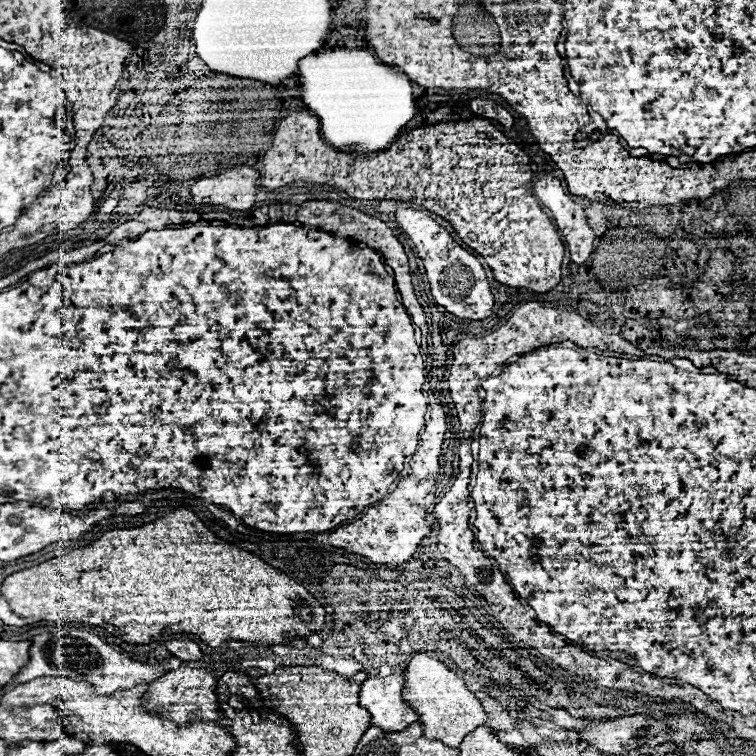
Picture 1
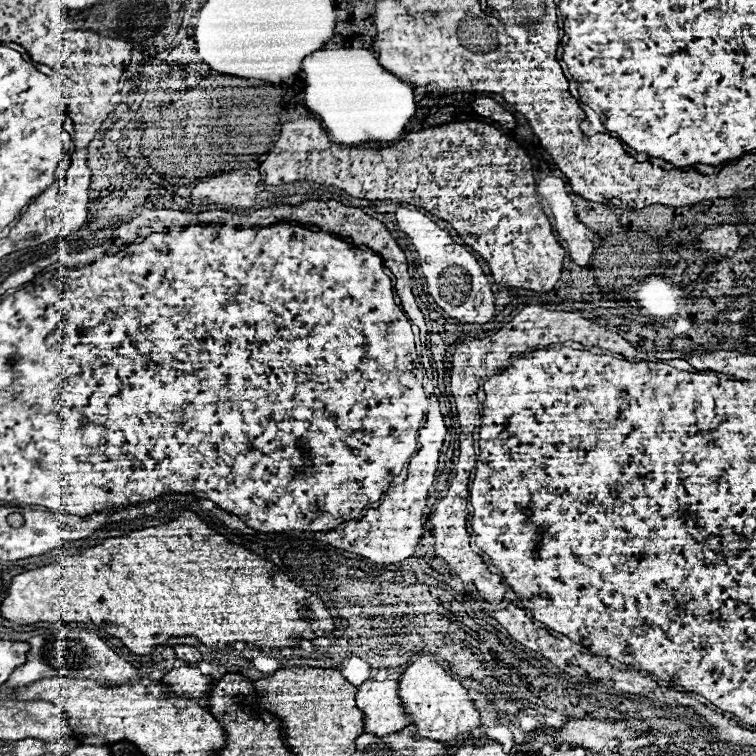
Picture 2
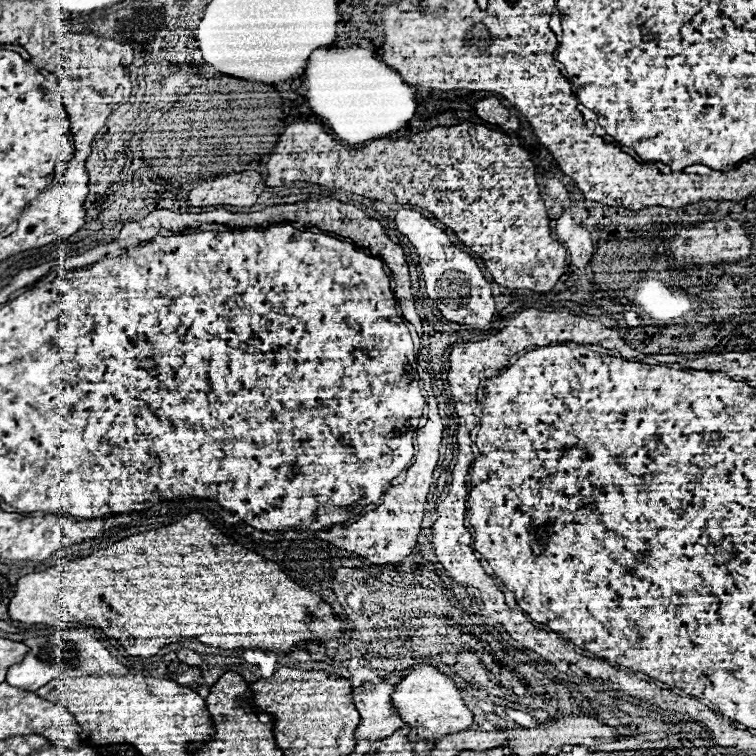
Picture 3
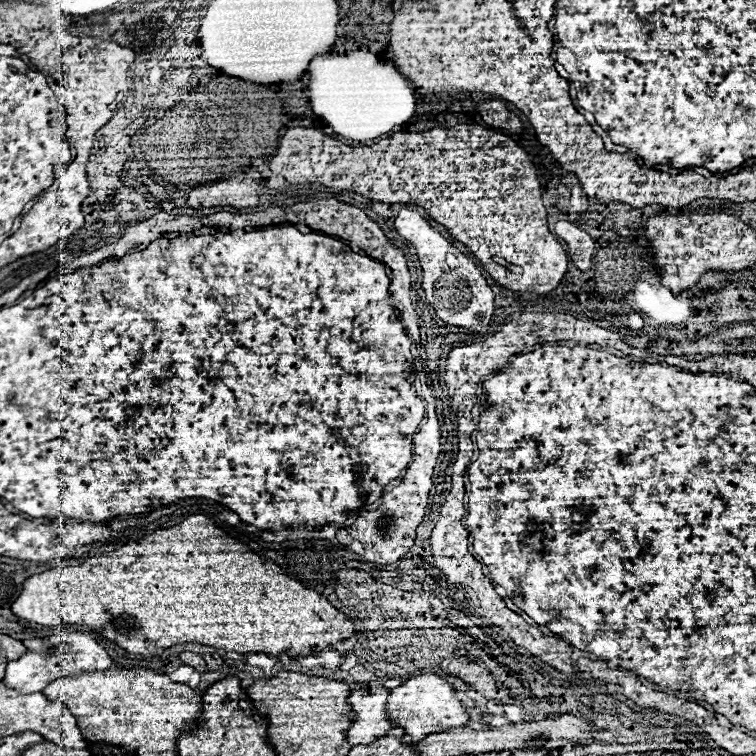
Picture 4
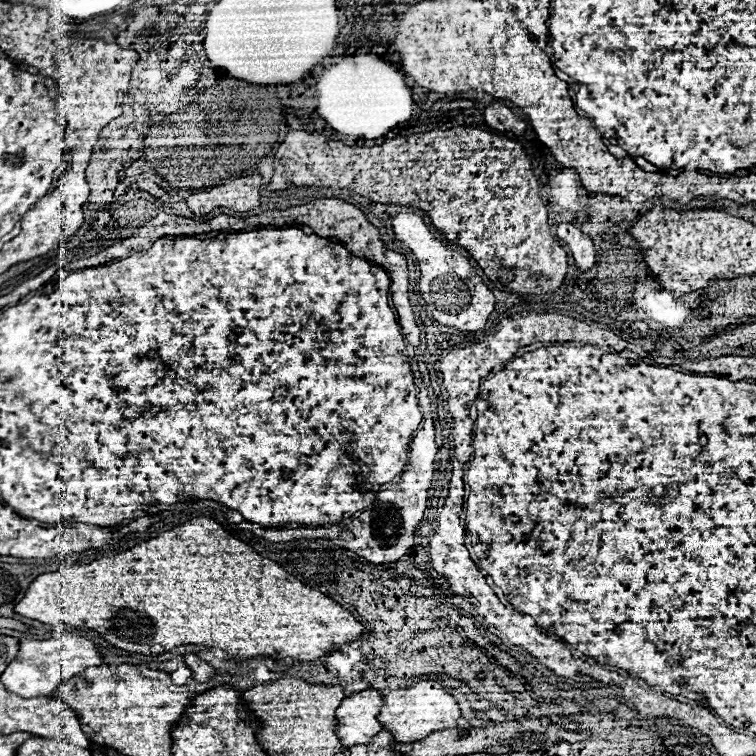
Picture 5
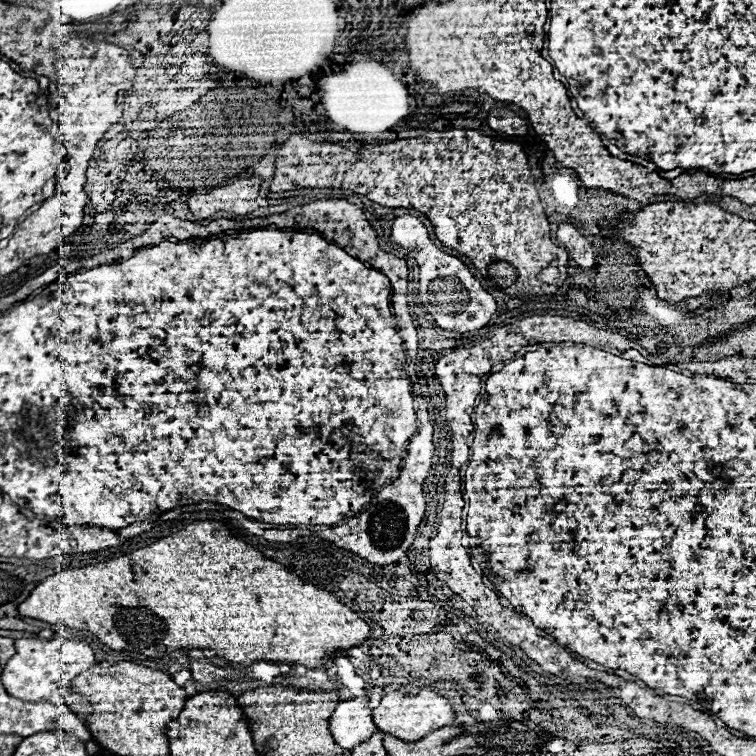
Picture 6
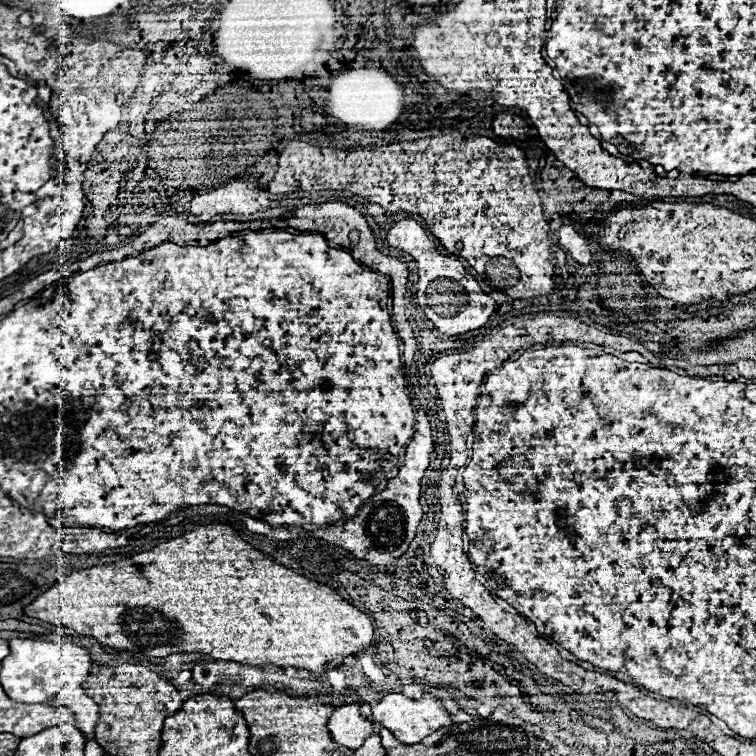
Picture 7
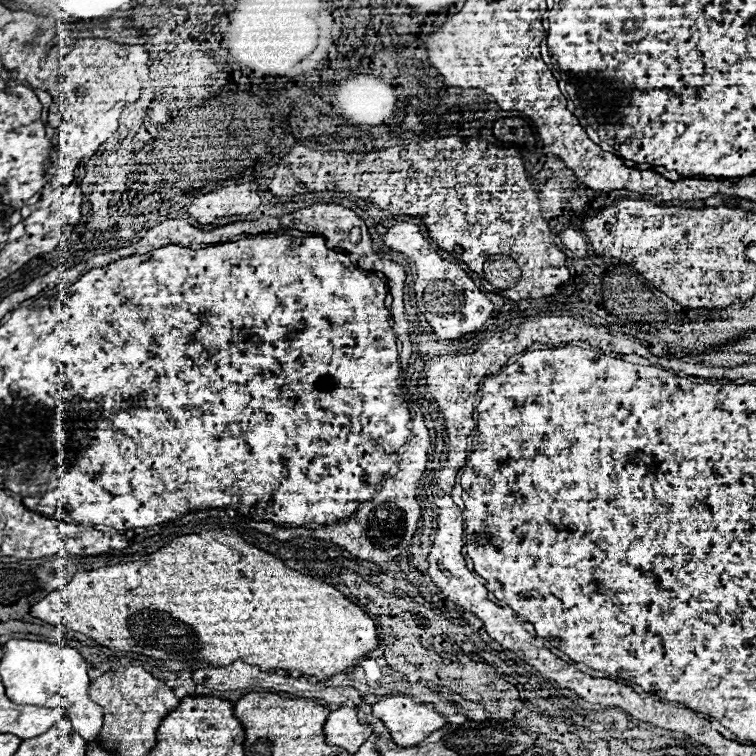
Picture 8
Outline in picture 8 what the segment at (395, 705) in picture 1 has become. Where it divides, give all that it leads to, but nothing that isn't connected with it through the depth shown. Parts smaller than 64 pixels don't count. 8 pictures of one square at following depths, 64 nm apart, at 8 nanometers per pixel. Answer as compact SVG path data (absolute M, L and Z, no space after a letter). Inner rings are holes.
M342 706L328 714L324 724L324 738L330 746L340 746L342 750L354 754L370 738L370 724L360 724L356 718L356 708Z

